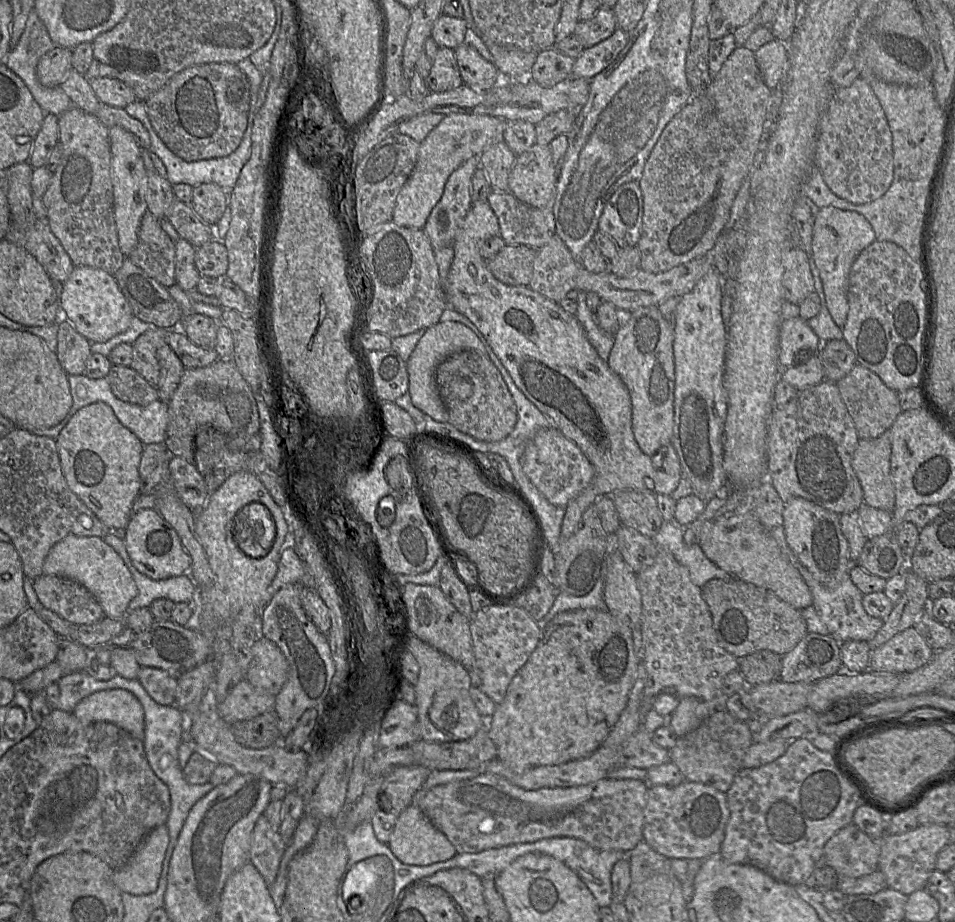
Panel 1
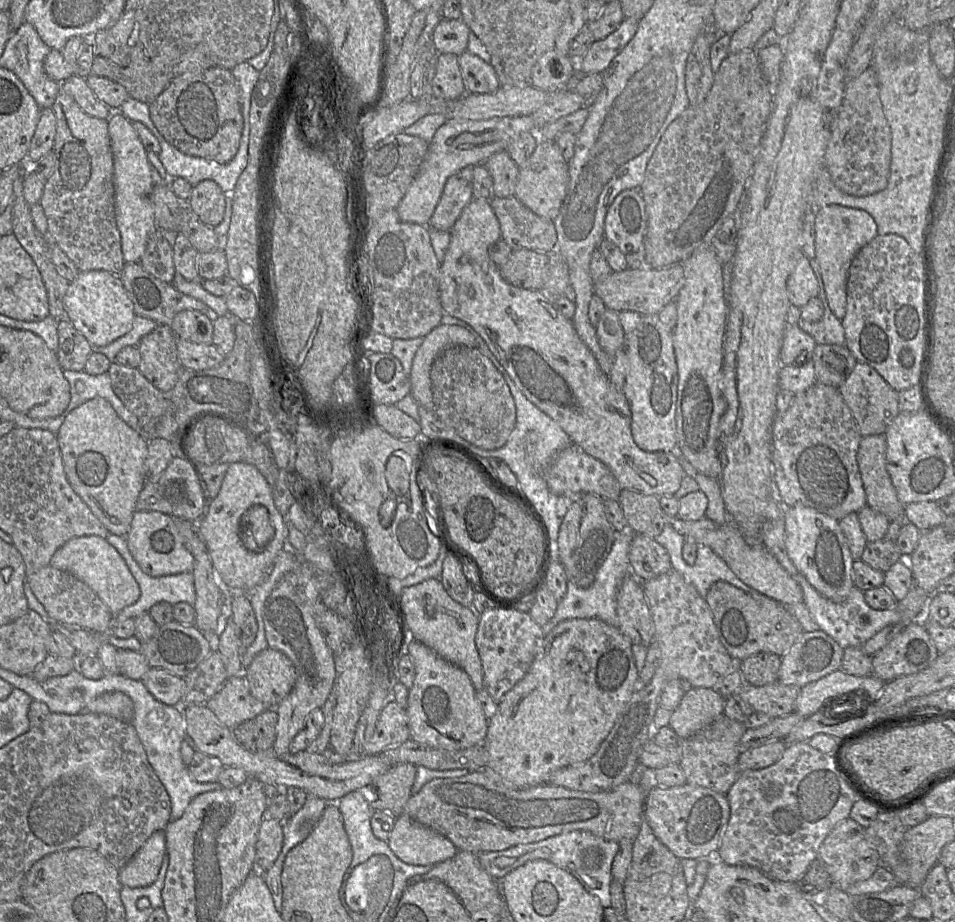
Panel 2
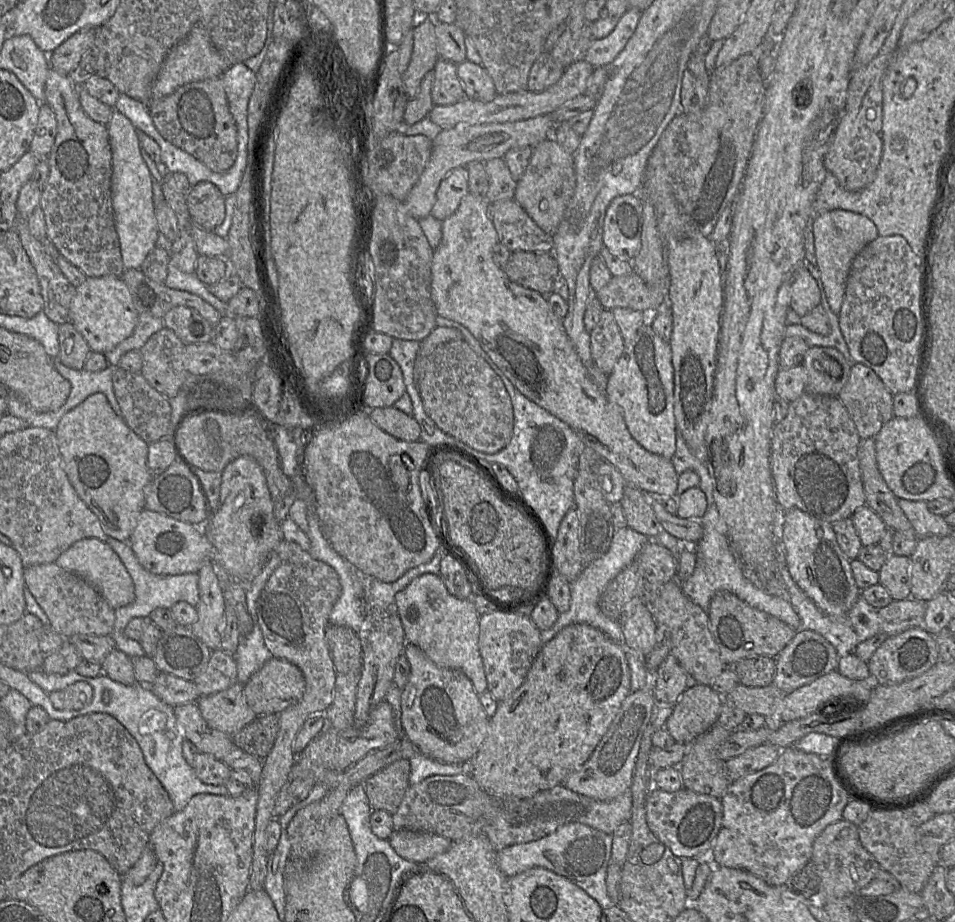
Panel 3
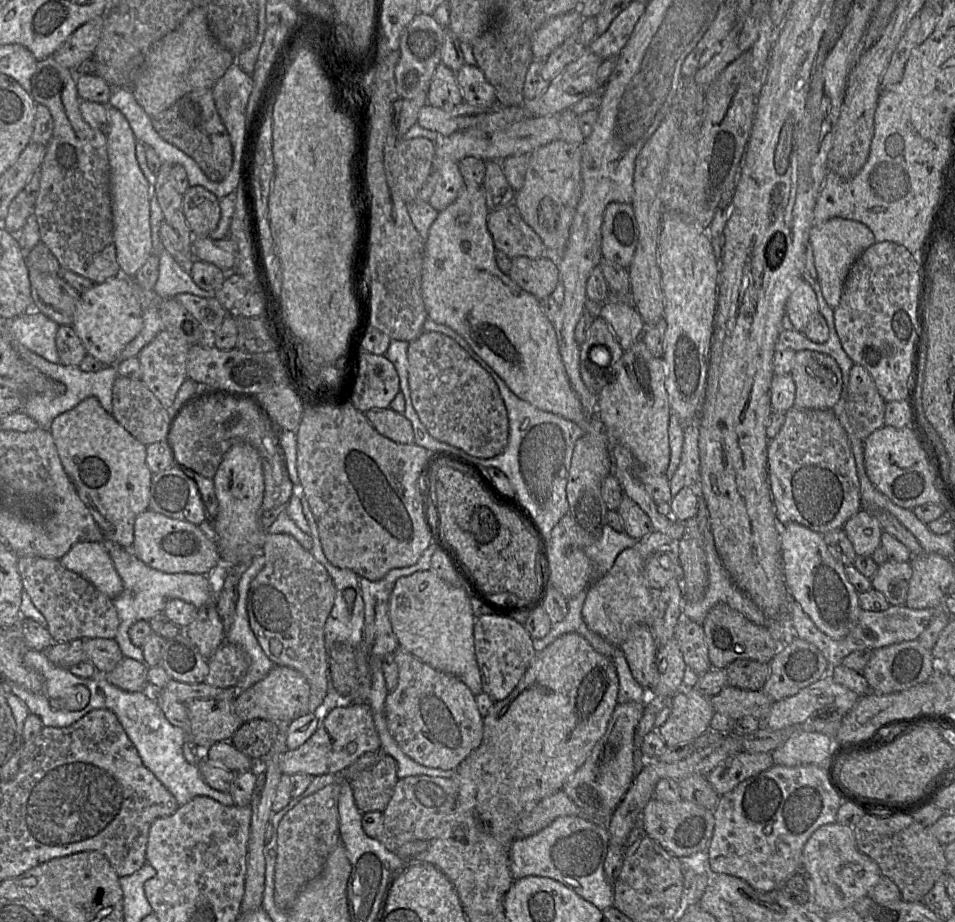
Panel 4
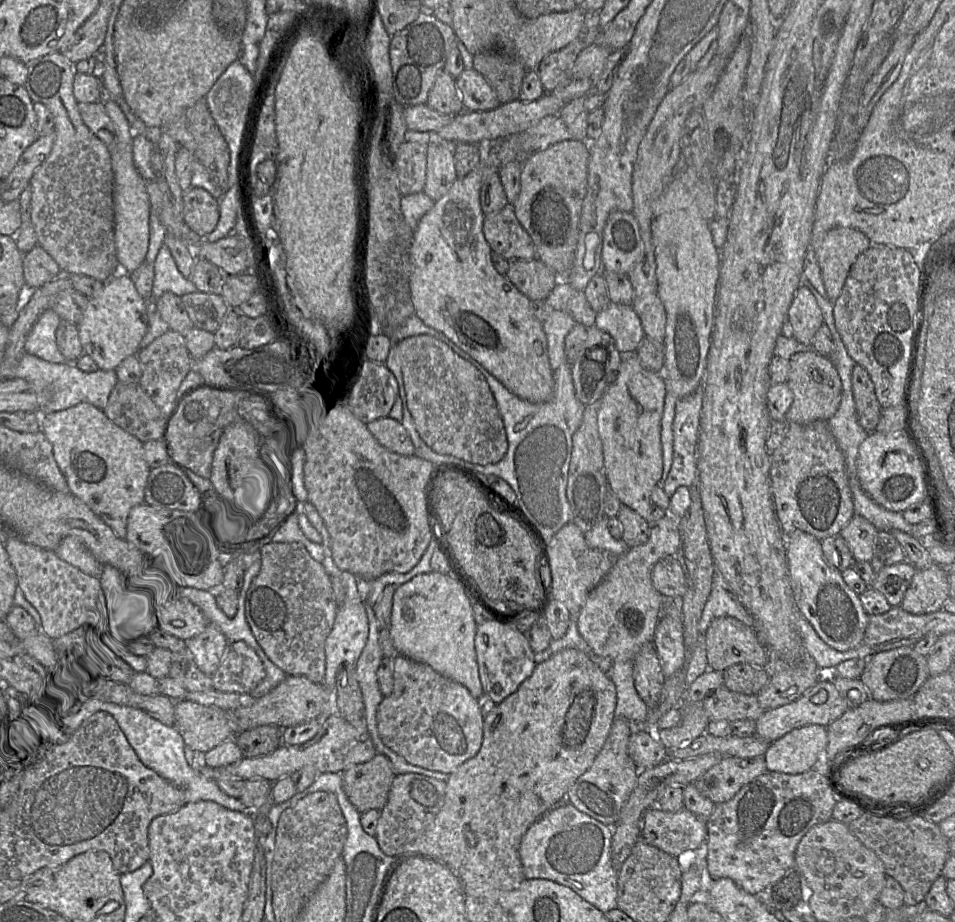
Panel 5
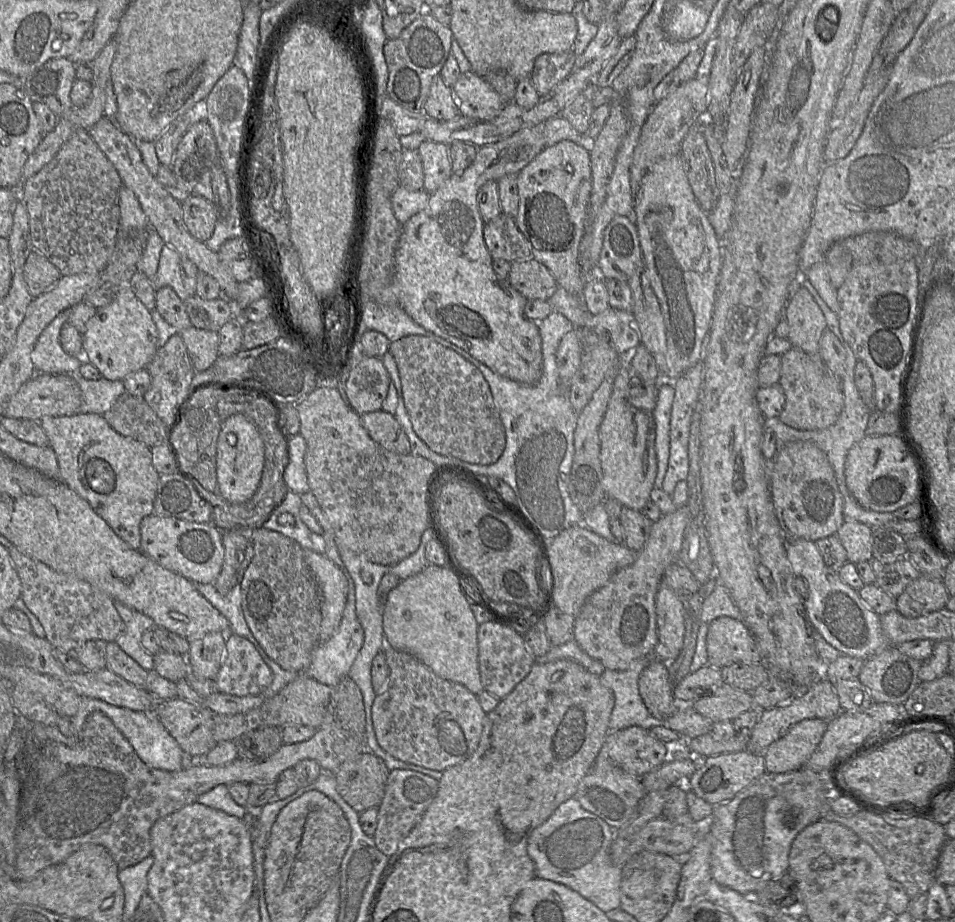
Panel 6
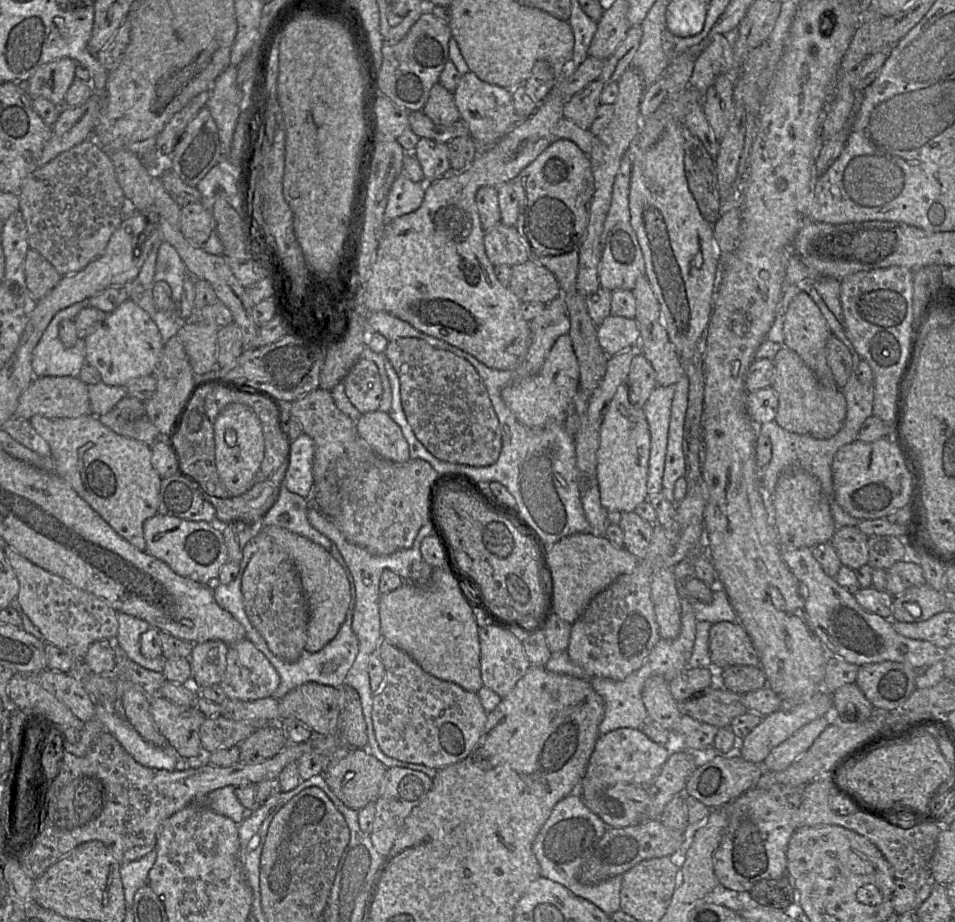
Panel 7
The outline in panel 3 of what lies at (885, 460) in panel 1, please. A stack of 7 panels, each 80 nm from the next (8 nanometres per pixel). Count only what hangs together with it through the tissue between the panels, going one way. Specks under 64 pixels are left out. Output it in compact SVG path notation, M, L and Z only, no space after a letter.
M874 437L861 439L858 459L866 504L894 531L910 530L911 523L897 503L897 497L883 479L876 461Z

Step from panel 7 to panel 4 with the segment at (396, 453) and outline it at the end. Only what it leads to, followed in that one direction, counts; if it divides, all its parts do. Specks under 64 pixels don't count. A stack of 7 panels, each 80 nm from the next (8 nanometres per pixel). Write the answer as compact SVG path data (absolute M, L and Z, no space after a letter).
M372 408L364 413L376 431L395 443L414 444L411 422L400 413L388 408Z

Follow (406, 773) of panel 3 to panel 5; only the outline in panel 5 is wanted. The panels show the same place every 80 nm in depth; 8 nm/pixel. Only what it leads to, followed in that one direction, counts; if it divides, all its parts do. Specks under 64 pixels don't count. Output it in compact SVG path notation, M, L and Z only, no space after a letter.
M377 753L372 759L341 773L343 789L359 813L382 810L395 777L390 760Z

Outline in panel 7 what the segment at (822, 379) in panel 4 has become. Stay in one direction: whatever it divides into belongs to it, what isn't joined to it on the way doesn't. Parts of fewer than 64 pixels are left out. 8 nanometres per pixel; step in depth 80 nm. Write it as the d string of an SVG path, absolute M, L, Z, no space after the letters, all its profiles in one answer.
M783 345L772 360L774 376L771 387L778 395L775 422L790 432L819 439L831 438L837 434L844 424L847 411L846 398L842 390L822 386L801 357Z

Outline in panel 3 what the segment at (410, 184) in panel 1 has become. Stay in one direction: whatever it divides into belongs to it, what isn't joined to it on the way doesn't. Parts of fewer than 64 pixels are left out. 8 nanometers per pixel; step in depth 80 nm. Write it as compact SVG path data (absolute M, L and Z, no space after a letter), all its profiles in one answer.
M542 115L526 120L493 123L485 125L457 125L442 129L432 141L430 158L417 183L404 201L407 211L415 219L421 219L431 213L436 201L436 193L442 180L457 167L466 167L472 161L486 162L494 158L504 158L512 148L536 145L554 136L556 122L551 115Z

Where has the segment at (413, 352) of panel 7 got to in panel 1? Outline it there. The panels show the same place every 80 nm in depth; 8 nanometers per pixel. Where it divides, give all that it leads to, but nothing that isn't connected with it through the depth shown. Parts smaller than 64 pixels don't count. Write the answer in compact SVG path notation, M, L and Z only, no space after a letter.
M463 350L449 355L436 368L435 380L448 412L448 423L483 442L506 438L517 422L517 409L500 372L487 354Z

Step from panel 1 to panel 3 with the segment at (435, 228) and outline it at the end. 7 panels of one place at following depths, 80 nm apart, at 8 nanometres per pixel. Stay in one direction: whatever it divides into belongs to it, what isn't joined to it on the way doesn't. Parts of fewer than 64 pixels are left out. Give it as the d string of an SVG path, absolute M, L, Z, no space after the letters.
M466 167L452 169L442 180L436 193L431 215L440 221L451 216L459 207L462 198L469 193Z

